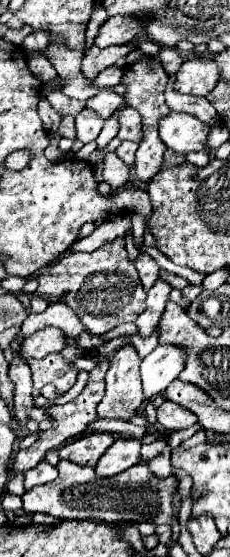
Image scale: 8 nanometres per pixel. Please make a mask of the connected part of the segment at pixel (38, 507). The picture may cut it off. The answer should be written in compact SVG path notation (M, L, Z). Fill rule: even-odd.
M60 461L58 465L58 479L54 483L34 487L22 495L22 509L26 513L48 513L60 519L90 519L102 521L110 525L118 523L142 523L150 521L156 525L168 523L180 529L178 525L178 511L174 509L172 501L178 491L178 479L166 477L158 479L146 463L138 463L120 475L100 477L96 475L94 467L82 467L70 461Z

